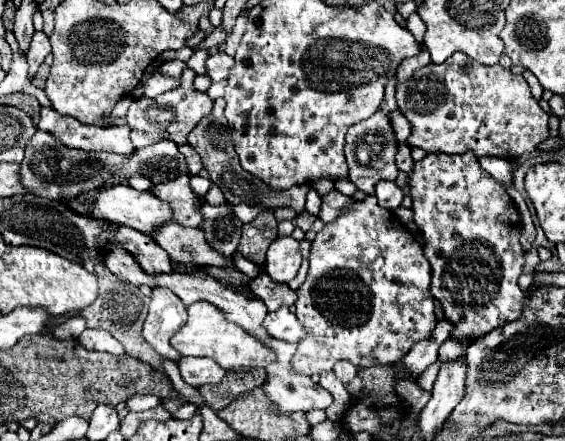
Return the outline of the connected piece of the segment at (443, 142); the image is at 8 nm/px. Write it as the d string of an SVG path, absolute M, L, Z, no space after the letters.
M454 53L454 55L450 55L448 61L442 63L442 65L428 63L428 65L424 65L424 67L420 67L418 71L414 71L414 75L412 75L408 81L396 85L396 103L398 103L400 113L408 119L408 123L410 123L410 127L412 127L412 133L410 133L410 137L408 137L406 143L408 143L410 147L420 147L420 149L424 149L426 153L466 153L466 151L472 151L476 157L492 155L492 157L502 157L502 159L516 159L516 157L520 157L520 155L524 155L524 153L536 151L536 145L542 143L544 139L548 139L548 113L544 113L544 111L540 109L538 101L532 97L526 79L524 79L522 75L512 73L510 69L504 69L504 67L498 65L498 63L486 67L486 65L482 65L482 63L466 57L464 53Z

